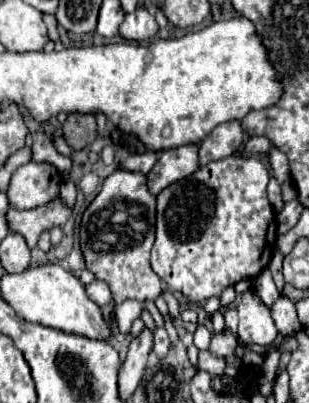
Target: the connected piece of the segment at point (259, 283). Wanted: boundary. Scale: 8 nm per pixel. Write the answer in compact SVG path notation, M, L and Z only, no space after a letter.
M264 268L254 280L254 290L260 294L260 298L264 300L264 304L270 308L278 298L280 298L280 292L272 280L272 272L268 268Z

